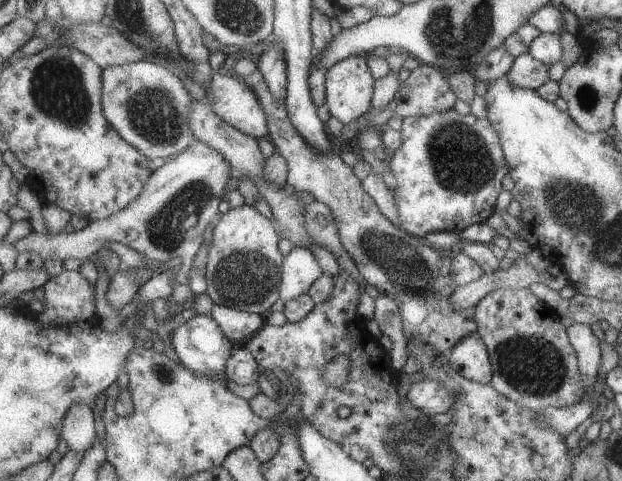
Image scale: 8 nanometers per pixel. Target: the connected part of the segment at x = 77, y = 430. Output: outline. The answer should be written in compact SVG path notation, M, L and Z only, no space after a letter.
M74 403L64 418L61 437L66 440L69 448L77 452L86 452L97 440L95 428L95 412L87 403Z

